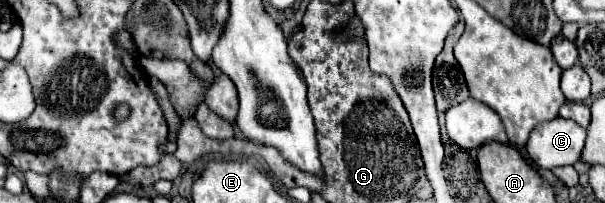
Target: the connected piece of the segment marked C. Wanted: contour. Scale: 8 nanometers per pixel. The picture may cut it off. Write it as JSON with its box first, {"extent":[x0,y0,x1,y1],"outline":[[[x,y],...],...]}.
{"extent":[526,118,586,170],"outline":[[[554,118],[534,128],[526,144],[526,152],[538,168],[554,170],[558,166],[576,164],[580,160],[584,140],[586,130],[574,120]]]}

